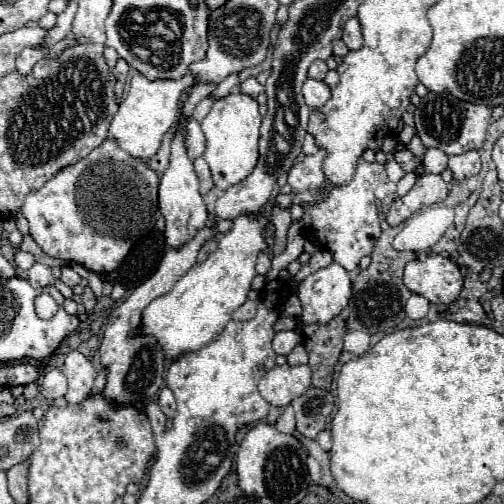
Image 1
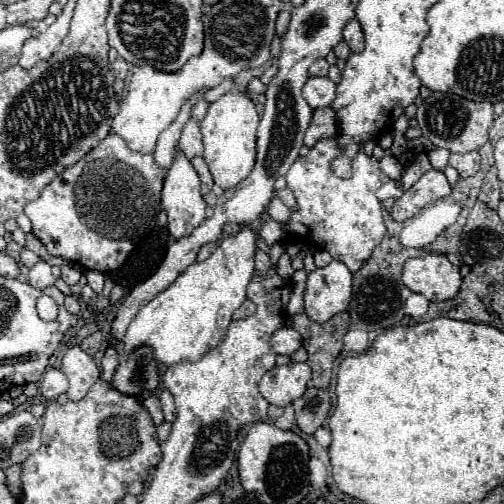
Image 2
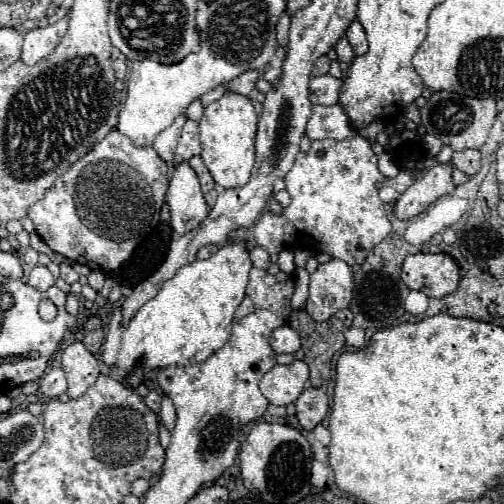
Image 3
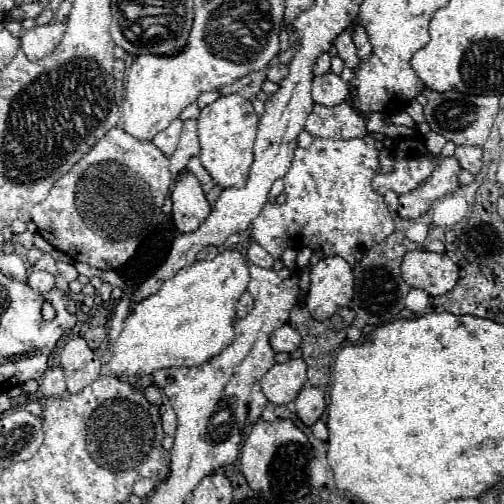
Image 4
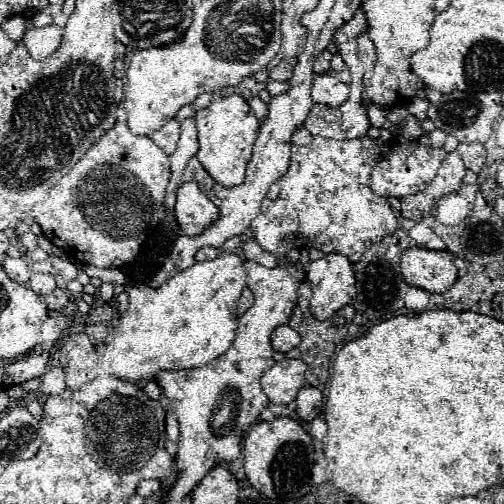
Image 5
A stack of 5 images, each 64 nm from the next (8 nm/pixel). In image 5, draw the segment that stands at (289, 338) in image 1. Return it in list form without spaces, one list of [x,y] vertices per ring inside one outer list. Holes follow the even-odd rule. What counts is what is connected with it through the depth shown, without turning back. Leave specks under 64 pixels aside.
[[[284,324],[284,326],[278,326],[276,330],[274,330],[274,334],[272,334],[272,346],[274,346],[274,350],[278,350],[278,352],[290,352],[292,348],[296,348],[300,344],[300,334],[294,330],[294,328],[290,328],[288,324]]]

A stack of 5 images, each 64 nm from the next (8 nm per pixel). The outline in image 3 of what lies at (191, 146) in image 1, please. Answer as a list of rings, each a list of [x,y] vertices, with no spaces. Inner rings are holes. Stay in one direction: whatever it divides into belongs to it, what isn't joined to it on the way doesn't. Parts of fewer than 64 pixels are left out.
[[[186,120],[178,148],[176,148],[174,158],[172,158],[172,164],[178,166],[182,162],[188,162],[192,156],[196,156],[200,152],[202,152],[202,144],[198,140],[198,124],[194,120]]]

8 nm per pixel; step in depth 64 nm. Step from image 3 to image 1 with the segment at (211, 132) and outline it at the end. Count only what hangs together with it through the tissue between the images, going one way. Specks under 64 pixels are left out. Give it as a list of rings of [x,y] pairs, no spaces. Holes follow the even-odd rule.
[[[230,92],[228,96],[214,102],[208,116],[202,120],[202,132],[206,136],[204,160],[210,166],[212,180],[216,188],[228,190],[230,186],[242,182],[258,162],[258,138],[260,138],[262,116],[258,112],[258,102],[240,92]]]

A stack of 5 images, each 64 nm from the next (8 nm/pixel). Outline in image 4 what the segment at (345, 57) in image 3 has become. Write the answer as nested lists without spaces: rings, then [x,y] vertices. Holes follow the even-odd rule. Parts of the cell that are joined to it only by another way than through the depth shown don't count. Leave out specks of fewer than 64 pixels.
[[[348,26],[342,34],[338,34],[338,38],[334,40],[334,46],[338,50],[338,56],[344,60],[344,64],[354,70],[354,68],[358,68],[360,58],[356,54],[356,46],[352,42],[352,30],[354,30],[354,26]]]

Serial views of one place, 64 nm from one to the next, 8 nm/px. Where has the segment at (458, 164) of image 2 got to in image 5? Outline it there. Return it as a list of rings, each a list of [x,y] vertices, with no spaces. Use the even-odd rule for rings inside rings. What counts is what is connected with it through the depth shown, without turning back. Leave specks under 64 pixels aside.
[[[458,144],[458,152],[462,154],[466,168],[478,174],[484,164],[484,146],[482,144]]]

